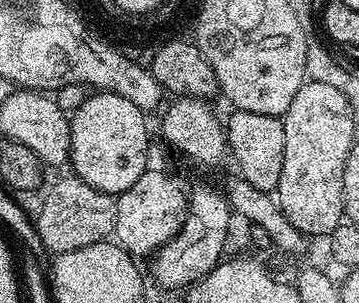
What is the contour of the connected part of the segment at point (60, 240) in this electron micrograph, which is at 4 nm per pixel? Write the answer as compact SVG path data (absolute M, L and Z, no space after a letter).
M73 175L60 178L48 189L45 190L46 198L38 209L38 217L36 215L36 228L40 245L50 255L76 251L80 247L100 243L113 234L118 206L115 194L100 191Z

